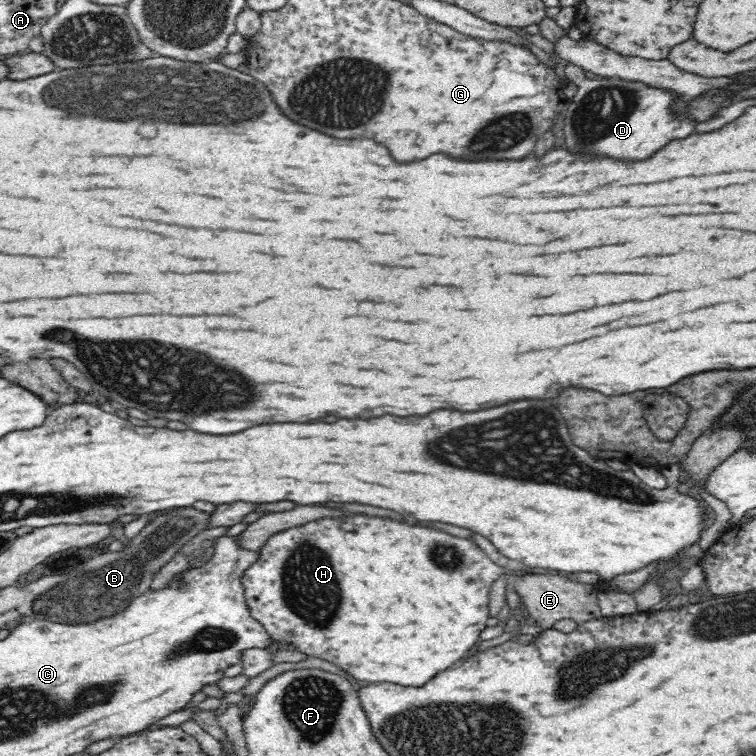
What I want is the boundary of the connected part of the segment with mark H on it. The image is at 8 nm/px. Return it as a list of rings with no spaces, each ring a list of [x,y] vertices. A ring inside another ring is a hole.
[[[354,514],[354,516],[334,516],[334,518],[320,518],[306,524],[296,525],[272,533],[259,548],[260,554],[240,575],[243,597],[246,600],[249,615],[260,623],[268,636],[276,643],[293,646],[308,656],[334,662],[348,670],[358,680],[368,682],[394,682],[402,686],[422,686],[430,680],[430,676],[446,670],[456,660],[460,660],[476,642],[480,632],[486,626],[488,613],[488,592],[494,580],[504,572],[472,540],[452,536],[436,526],[414,526],[408,522],[398,522],[394,518],[384,516],[368,516],[368,514]]]

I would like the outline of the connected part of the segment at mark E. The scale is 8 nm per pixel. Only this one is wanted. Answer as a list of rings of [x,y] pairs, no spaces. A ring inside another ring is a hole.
[[[525,573],[513,576],[509,586],[519,596],[520,602],[530,618],[542,629],[552,629],[554,624],[566,618],[574,620],[577,624],[602,618],[597,603],[598,589],[592,584],[576,583],[560,574]]]

